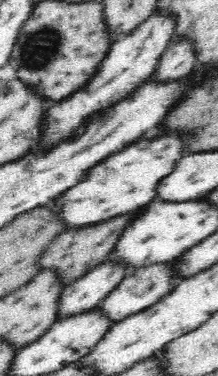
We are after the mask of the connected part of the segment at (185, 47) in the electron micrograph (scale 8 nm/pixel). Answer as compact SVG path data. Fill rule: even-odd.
M190 41L173 42L162 55L148 80L152 82L171 82L188 76L198 67L194 54L194 44Z

